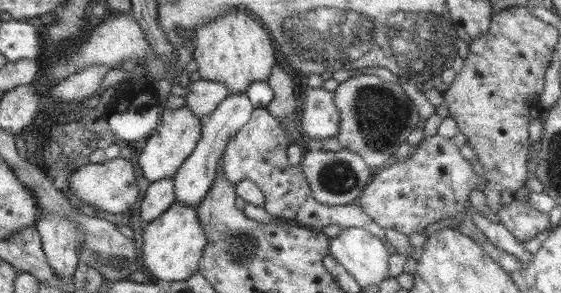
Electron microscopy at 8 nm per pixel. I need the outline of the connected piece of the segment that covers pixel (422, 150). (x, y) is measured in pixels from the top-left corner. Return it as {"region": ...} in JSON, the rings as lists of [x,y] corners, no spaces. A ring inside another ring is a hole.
{"region":[[[436,134],[423,137],[408,158],[400,159],[387,168],[374,171],[373,178],[358,197],[360,209],[377,226],[405,235],[413,232],[423,234],[429,224],[450,218],[453,221],[452,228],[477,242],[491,260],[502,264],[508,274],[516,270],[524,270],[525,265],[517,258],[506,255],[490,244],[467,215],[471,191],[483,192],[487,182],[482,177],[475,176],[471,165],[461,157],[453,143],[451,138]],[[456,219],[459,220],[458,224],[454,223]]]}

